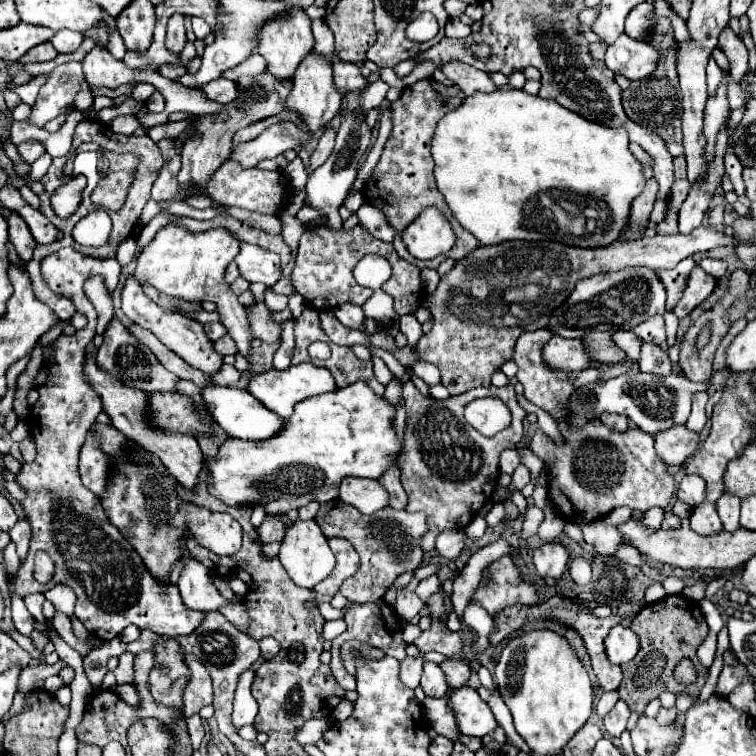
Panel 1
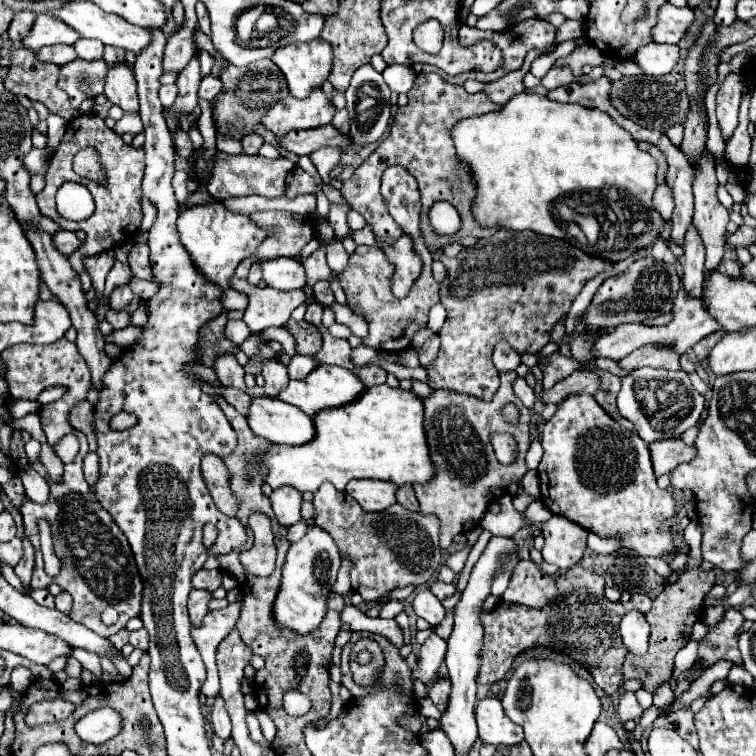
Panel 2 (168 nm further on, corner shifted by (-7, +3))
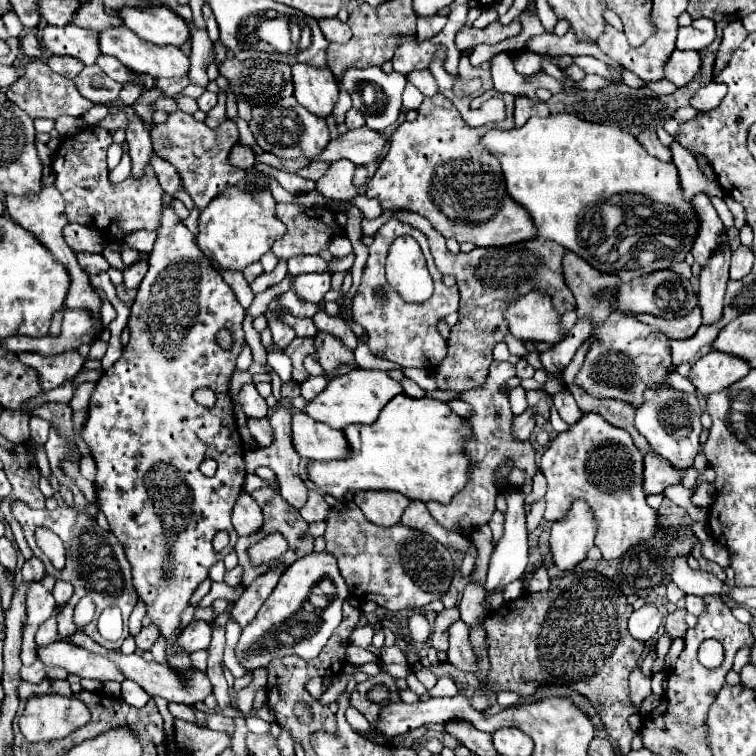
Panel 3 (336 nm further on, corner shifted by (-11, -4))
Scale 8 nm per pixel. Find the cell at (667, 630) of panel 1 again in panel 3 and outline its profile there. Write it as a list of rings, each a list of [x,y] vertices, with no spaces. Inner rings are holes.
[[[677,609],[673,615],[665,617],[665,631],[675,639],[675,637],[683,637],[687,631],[687,623],[685,623],[685,609]]]

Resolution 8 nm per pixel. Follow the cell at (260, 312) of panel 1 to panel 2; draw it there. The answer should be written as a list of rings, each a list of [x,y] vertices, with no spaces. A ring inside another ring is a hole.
[[[289,320],[285,324],[285,330],[289,330],[295,338],[295,350],[299,354],[305,354],[305,356],[311,356],[311,352],[319,350],[319,344],[321,344],[321,336],[317,332],[317,328],[313,324],[307,324],[305,320],[303,322],[295,322],[295,320]]]

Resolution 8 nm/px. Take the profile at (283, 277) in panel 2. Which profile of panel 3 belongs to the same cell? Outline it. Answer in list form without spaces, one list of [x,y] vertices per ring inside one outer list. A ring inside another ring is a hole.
[[[303,273],[295,277],[293,291],[309,303],[321,303],[325,293],[331,289],[331,273]]]

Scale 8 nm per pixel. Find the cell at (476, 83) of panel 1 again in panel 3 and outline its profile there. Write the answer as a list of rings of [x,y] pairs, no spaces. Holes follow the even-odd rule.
[[[517,97],[515,101],[515,125],[523,127],[527,123],[529,117],[539,115],[539,117],[549,117],[551,111],[545,103],[535,103],[529,97]]]

